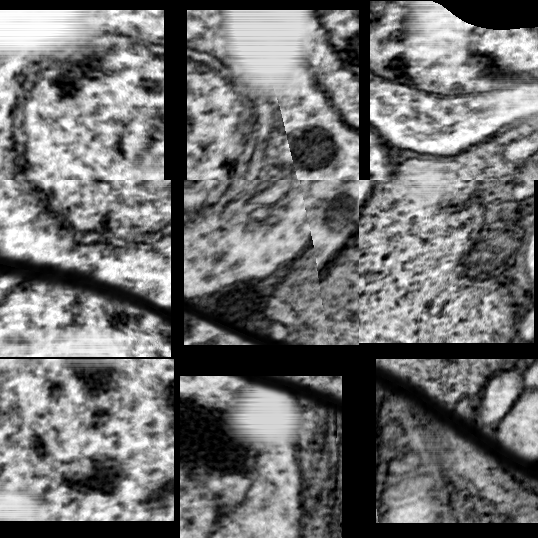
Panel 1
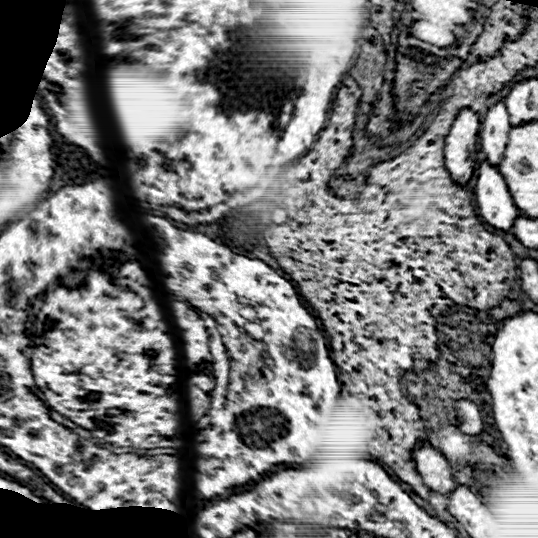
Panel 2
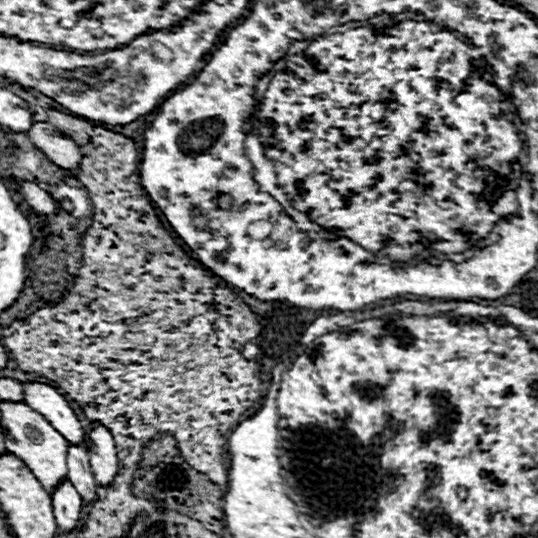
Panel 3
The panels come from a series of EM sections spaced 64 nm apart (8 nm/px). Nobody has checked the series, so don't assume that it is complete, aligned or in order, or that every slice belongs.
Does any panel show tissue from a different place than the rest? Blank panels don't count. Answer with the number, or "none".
none

